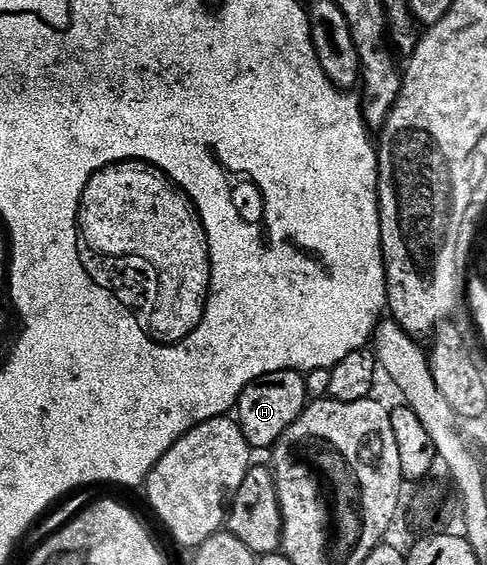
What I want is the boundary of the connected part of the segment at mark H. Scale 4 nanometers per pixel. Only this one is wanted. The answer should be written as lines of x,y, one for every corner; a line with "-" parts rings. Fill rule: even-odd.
295,369
273,371
243,388
237,406
237,420
252,450
270,450
289,431
291,424
309,404
307,378

